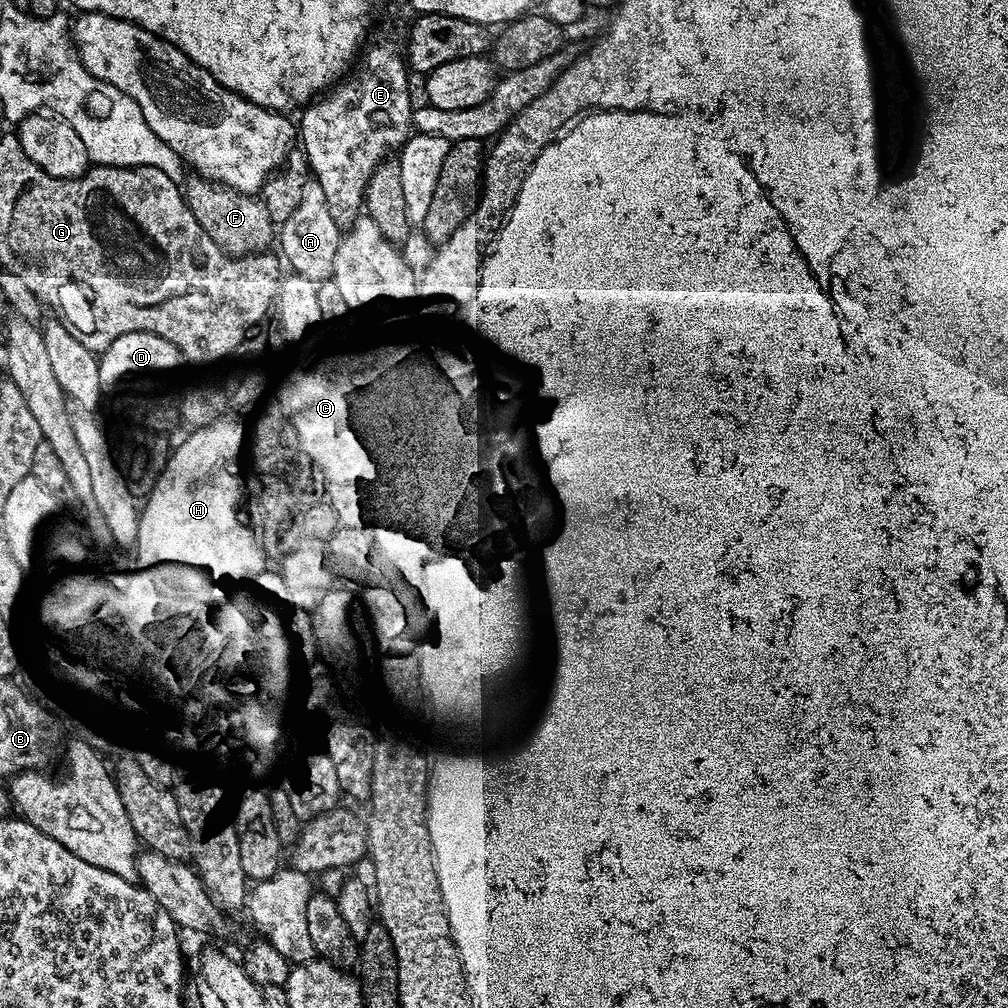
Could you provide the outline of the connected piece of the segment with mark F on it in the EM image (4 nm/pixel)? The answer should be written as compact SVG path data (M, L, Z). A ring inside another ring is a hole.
M195 175L187 177L188 185L183 185L182 195L188 201L188 208L194 218L204 224L205 230L220 243L221 248L236 254L252 254L257 250L264 250L271 240L273 243L274 221L263 198L232 188L229 184L207 175Z

